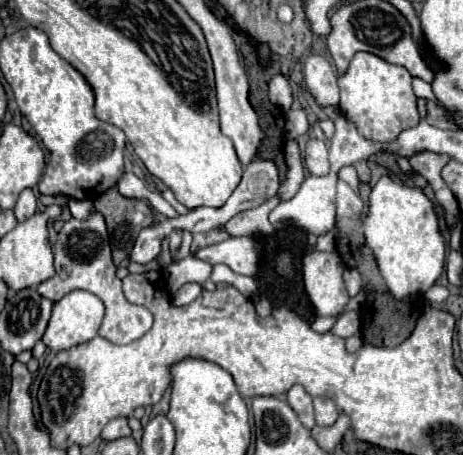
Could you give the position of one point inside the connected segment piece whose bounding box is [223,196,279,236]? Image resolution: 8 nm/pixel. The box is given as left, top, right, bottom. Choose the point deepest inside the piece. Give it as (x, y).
(253, 221)

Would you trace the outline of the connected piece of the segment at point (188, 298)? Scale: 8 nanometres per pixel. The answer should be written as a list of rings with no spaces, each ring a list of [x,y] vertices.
[[[185,284],[175,296],[171,296],[171,302],[175,306],[185,306],[185,304],[191,304],[199,294],[201,294],[201,286],[199,284]]]

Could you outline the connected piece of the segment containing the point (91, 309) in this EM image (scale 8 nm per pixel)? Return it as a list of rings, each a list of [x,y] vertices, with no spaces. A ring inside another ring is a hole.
[[[85,290],[69,292],[65,298],[55,302],[49,326],[43,334],[43,344],[53,352],[61,352],[61,350],[69,350],[73,346],[79,346],[81,342],[89,342],[91,338],[97,336],[103,316],[105,316],[105,306],[95,294],[85,292]]]

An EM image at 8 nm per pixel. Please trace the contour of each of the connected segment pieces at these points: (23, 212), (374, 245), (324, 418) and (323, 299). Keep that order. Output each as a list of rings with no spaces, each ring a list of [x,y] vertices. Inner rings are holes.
[[[23,190],[21,196],[19,196],[19,200],[17,200],[17,204],[15,204],[15,208],[13,208],[17,222],[23,222],[29,216],[33,216],[35,210],[37,210],[37,200],[35,200],[33,190]]]
[[[381,176],[369,194],[369,210],[361,216],[361,224],[363,224],[367,246],[373,250],[377,268],[393,298],[405,298],[409,294],[423,294],[435,284],[435,280],[439,278],[445,266],[445,238],[439,230],[439,218],[433,210],[433,204],[429,202],[429,198],[423,194],[421,188],[405,186],[391,180],[389,176]]]
[[[313,398],[313,406],[315,406],[315,420],[317,424],[321,426],[333,426],[337,416],[339,416],[339,410],[337,406],[329,400],[329,398]]]
[[[311,250],[303,258],[305,292],[315,306],[317,316],[337,316],[349,302],[343,284],[345,264],[337,252]]]

